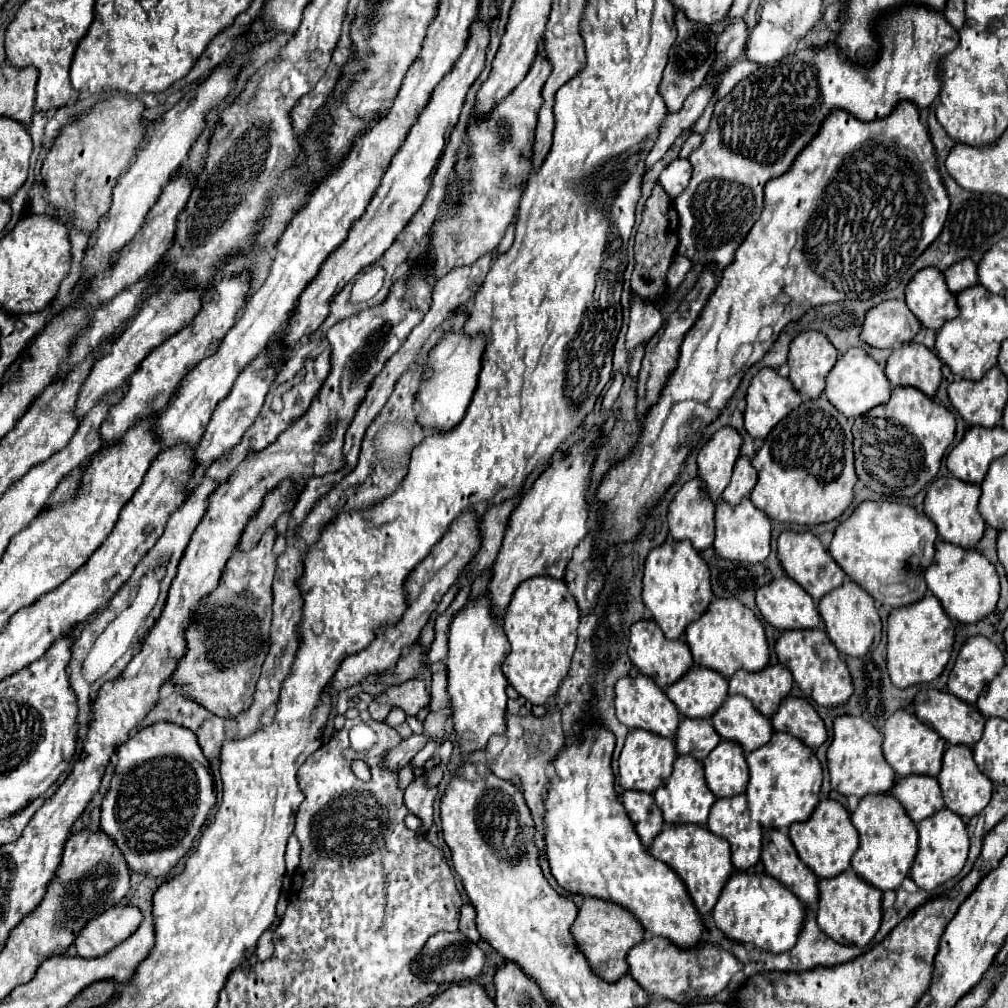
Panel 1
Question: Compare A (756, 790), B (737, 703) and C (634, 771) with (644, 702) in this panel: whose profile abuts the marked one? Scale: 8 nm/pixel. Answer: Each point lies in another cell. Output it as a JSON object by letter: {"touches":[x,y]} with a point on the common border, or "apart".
{"A":"apart","B":"apart","C":{"touches":[653,733]}}

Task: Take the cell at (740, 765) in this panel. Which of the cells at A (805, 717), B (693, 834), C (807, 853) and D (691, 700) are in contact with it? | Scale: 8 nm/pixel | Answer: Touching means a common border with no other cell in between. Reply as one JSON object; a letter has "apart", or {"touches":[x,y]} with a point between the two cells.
{"A":"apart","B":"apart","C":"apart","D":"apart"}

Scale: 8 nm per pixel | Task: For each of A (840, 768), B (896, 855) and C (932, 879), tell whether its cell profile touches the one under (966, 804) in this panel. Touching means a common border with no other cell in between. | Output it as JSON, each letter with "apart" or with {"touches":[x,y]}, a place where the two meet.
{"A":"apart","B":"apart","C":{"touches":[955,813]}}

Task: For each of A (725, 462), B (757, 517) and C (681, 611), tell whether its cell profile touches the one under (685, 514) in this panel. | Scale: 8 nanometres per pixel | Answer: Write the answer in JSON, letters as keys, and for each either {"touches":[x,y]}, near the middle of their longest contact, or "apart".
{"A":{"touches":[706,489]},"B":{"touches":[715,524]},"C":{"touches":[690,543]}}

